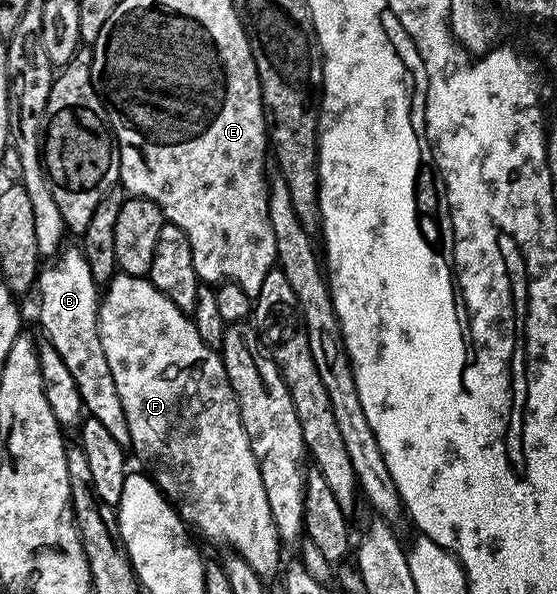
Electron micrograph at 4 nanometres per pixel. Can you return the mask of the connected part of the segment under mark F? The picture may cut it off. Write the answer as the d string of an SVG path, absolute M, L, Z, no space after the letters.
M117 271L103 289L100 298L98 334L102 342L102 354L106 354L106 362L110 366L110 374L114 378L114 386L118 386L118 398L122 398L122 410L126 410L126 426L130 430L130 438L132 439L131 451L136 451L137 458L145 464L143 467L156 481L156 485L164 493L164 497L179 512L189 529L195 530L197 533L200 531L206 539L213 540L216 544L229 544L232 547L229 549L246 562L250 562L252 569L261 578L269 578L268 576L274 575L276 567L278 567L277 572L281 567L280 548L282 549L282 541L276 535L274 518L270 514L270 502L266 502L266 486L262 486L258 462L254 458L254 450L250 450L250 438L246 438L246 430L242 426L236 395L224 369L223 355L217 349L206 346L206 342L202 342L191 315L178 310L178 306L174 306L174 302L170 302L170 298L166 298L166 294L162 294L162 290L155 288L145 277L131 276L122 271Z

